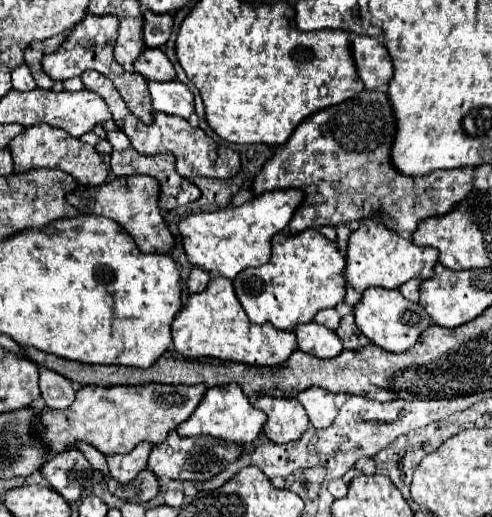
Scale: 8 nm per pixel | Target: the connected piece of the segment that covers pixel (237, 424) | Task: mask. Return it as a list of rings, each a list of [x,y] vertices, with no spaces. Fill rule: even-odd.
[[[231,383],[231,385],[225,385],[225,387],[207,389],[207,393],[201,399],[199,407],[193,411],[193,415],[185,423],[181,423],[177,427],[177,433],[181,437],[211,435],[211,437],[221,439],[221,441],[229,441],[229,443],[237,443],[237,445],[247,445],[247,443],[257,439],[257,435],[261,433],[265,421],[267,421],[267,415],[263,411],[255,409],[249,403],[249,399],[243,395],[239,385]]]

